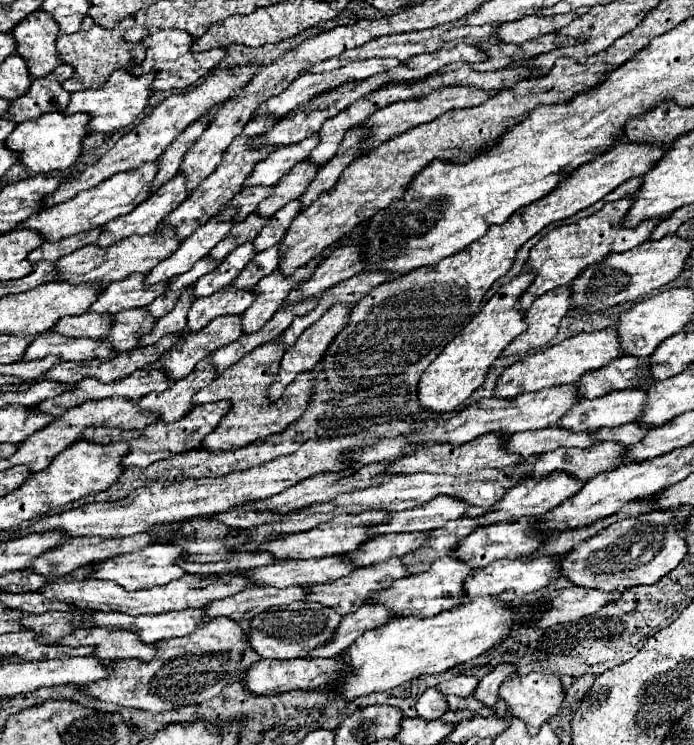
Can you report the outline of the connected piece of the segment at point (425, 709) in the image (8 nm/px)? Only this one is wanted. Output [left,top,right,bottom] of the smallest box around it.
[416,688,448,720]

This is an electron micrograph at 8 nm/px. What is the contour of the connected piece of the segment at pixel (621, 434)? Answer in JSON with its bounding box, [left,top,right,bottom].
[596,422,652,446]

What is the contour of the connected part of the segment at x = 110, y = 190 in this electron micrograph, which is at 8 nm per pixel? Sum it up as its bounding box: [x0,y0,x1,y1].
[18,162,158,242]

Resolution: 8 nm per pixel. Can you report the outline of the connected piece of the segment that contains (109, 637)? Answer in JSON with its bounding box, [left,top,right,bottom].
[60,628,156,660]

